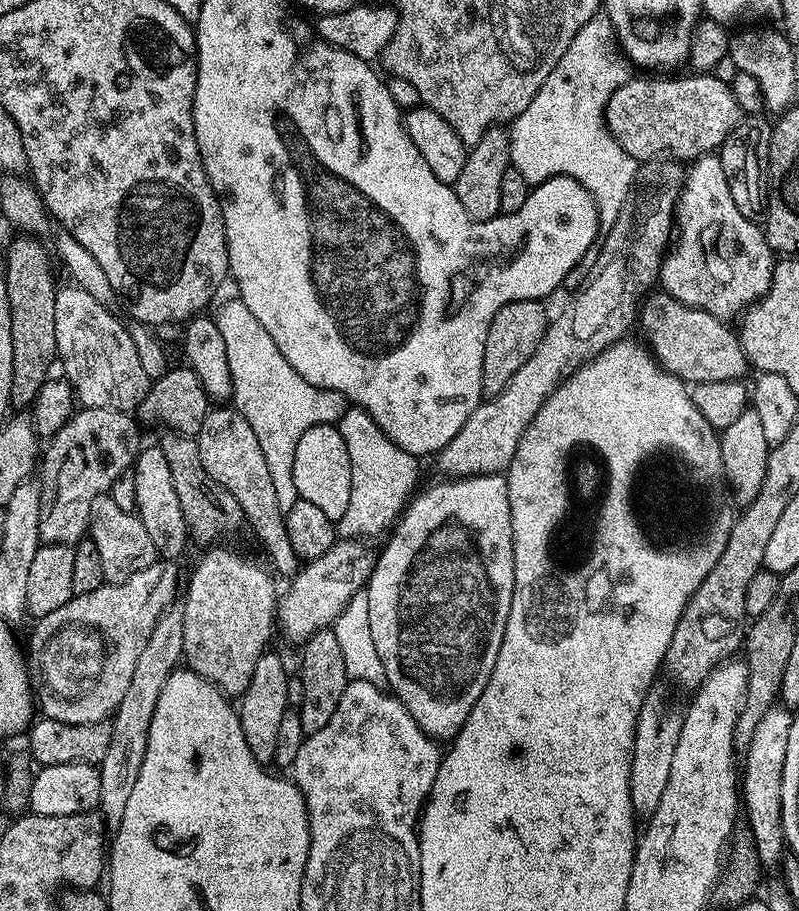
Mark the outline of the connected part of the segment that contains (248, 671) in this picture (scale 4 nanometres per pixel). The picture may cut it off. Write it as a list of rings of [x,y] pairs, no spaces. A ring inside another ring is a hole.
[[[212,546],[205,551],[209,552],[197,562],[188,580],[188,593],[182,601],[182,646],[184,660],[191,671],[209,680],[225,696],[236,698],[250,686],[250,678],[254,678],[254,665],[269,647],[272,624],[274,628],[278,620],[278,588],[276,592],[277,581],[267,567],[259,568],[254,561],[247,560],[242,553],[232,548],[216,547],[220,546]]]

